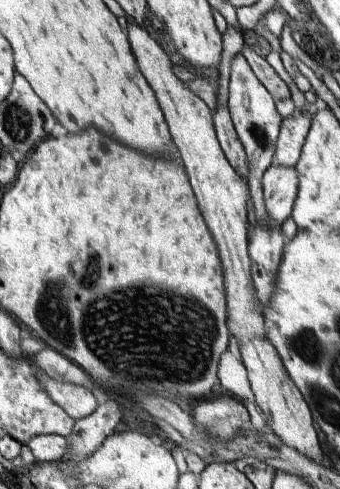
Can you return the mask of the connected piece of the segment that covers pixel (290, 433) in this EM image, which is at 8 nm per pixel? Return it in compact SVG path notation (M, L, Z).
M128 23L130 47L138 62L142 75L156 95L156 101L169 127L174 148L185 167L199 209L216 241L226 289L227 327L240 345L242 361L248 374L256 403L262 410L268 429L282 439L288 447L298 453L320 459L322 449L316 437L316 426L310 408L302 397L298 386L286 373L278 351L266 339L262 306L254 299L250 254L248 253L248 199L251 198L248 182L229 164L218 143L213 124L213 106L209 106L198 95L194 95L186 83L173 72L169 51L164 49L149 33L146 27Z

